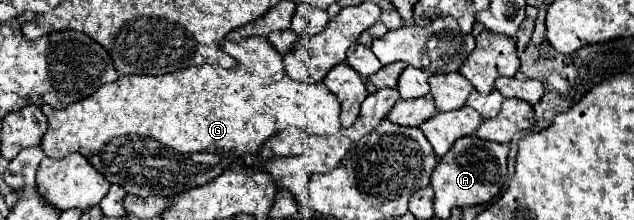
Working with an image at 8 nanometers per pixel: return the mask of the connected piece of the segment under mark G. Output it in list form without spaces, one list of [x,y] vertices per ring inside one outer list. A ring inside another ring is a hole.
[[[249,37],[239,43],[223,41],[221,47],[225,51],[221,49],[221,57],[227,59],[224,69],[203,65],[161,77],[127,75],[99,87],[95,95],[71,103],[61,111],[43,105],[41,109],[49,121],[49,129],[41,141],[45,155],[63,159],[69,153],[81,153],[101,175],[121,185],[129,195],[143,199],[157,195],[173,197],[219,177],[235,159],[257,155],[269,135],[281,133],[291,125],[309,135],[335,135],[341,129],[339,99],[323,83],[309,85],[289,79],[283,67],[283,55],[265,37]]]

